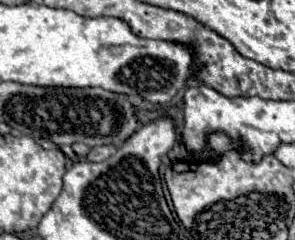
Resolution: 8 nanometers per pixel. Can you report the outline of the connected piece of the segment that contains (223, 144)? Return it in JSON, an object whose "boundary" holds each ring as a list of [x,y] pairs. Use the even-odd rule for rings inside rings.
{"boundary":[[[210,134],[208,146],[210,146],[212,150],[220,152],[220,154],[226,152],[226,150],[236,150],[236,146],[232,144],[232,140],[230,140],[228,136],[224,136],[224,134]]]}

